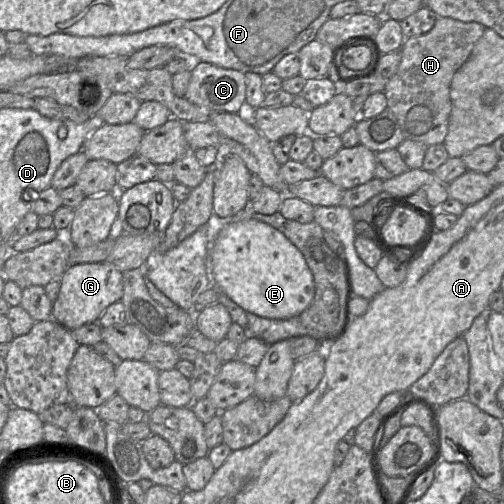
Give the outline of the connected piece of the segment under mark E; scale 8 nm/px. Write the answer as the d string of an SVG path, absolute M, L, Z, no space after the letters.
M251 218L225 226L212 246L212 261L217 288L246 312L289 319L300 315L313 300L314 278L303 254L267 223Z

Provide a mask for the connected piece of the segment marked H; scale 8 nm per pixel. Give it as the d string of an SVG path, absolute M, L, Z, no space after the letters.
M437 17L427 33L405 38L399 67L387 81L384 90L387 108L395 115L404 139L419 141L428 146L444 143L452 109L452 79L470 57L485 30L486 27L477 22Z

